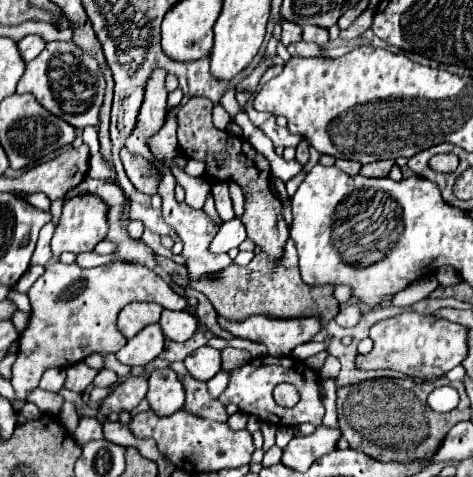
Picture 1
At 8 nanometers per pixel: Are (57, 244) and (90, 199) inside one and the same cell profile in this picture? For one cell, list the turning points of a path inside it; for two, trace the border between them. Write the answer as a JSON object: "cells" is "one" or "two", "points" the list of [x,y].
{"cells":"one","points":[[57,242],[81,235]]}

